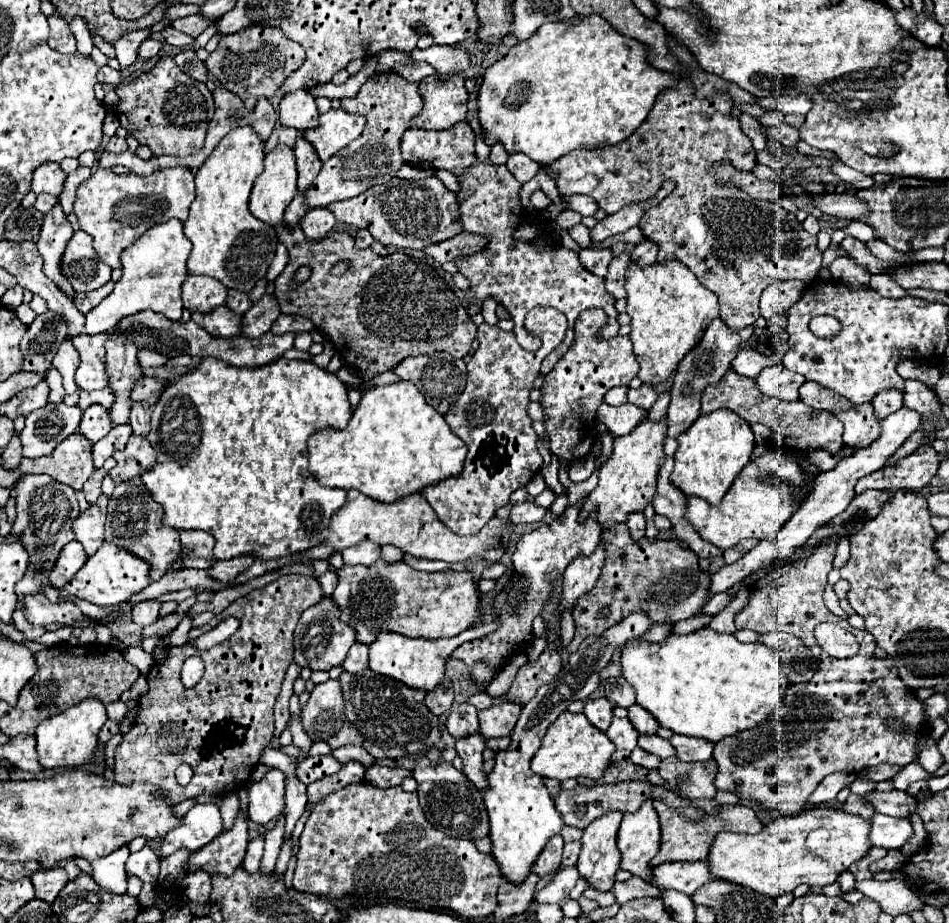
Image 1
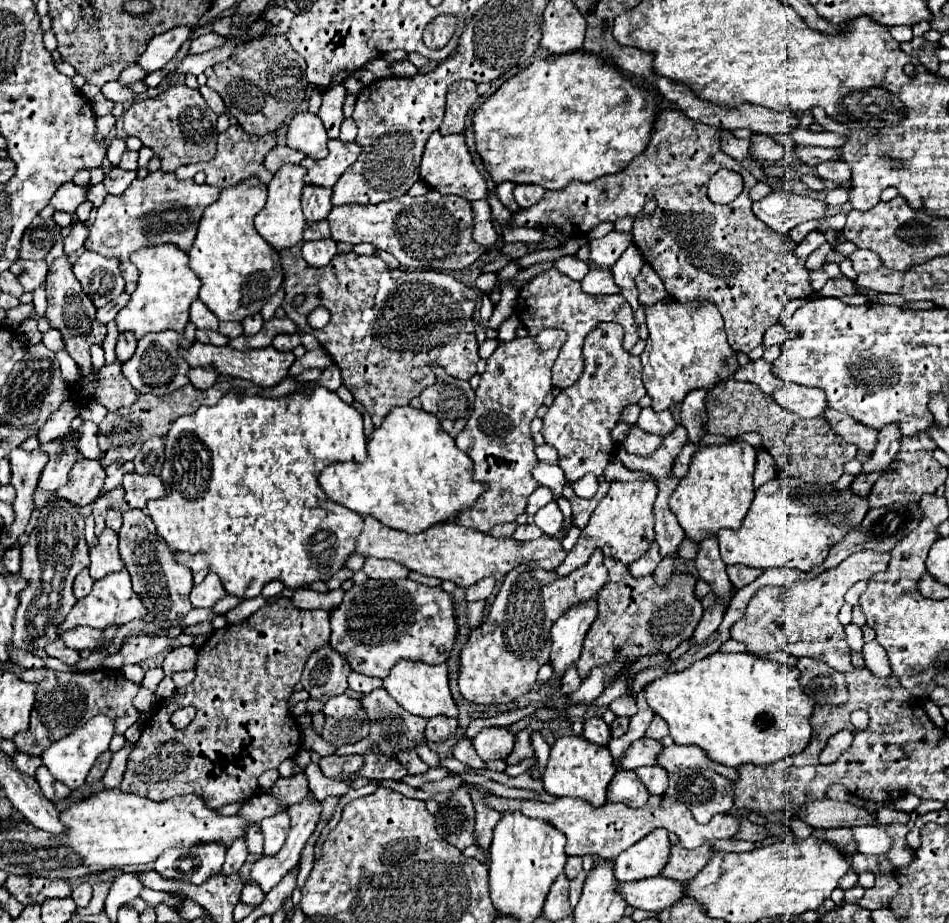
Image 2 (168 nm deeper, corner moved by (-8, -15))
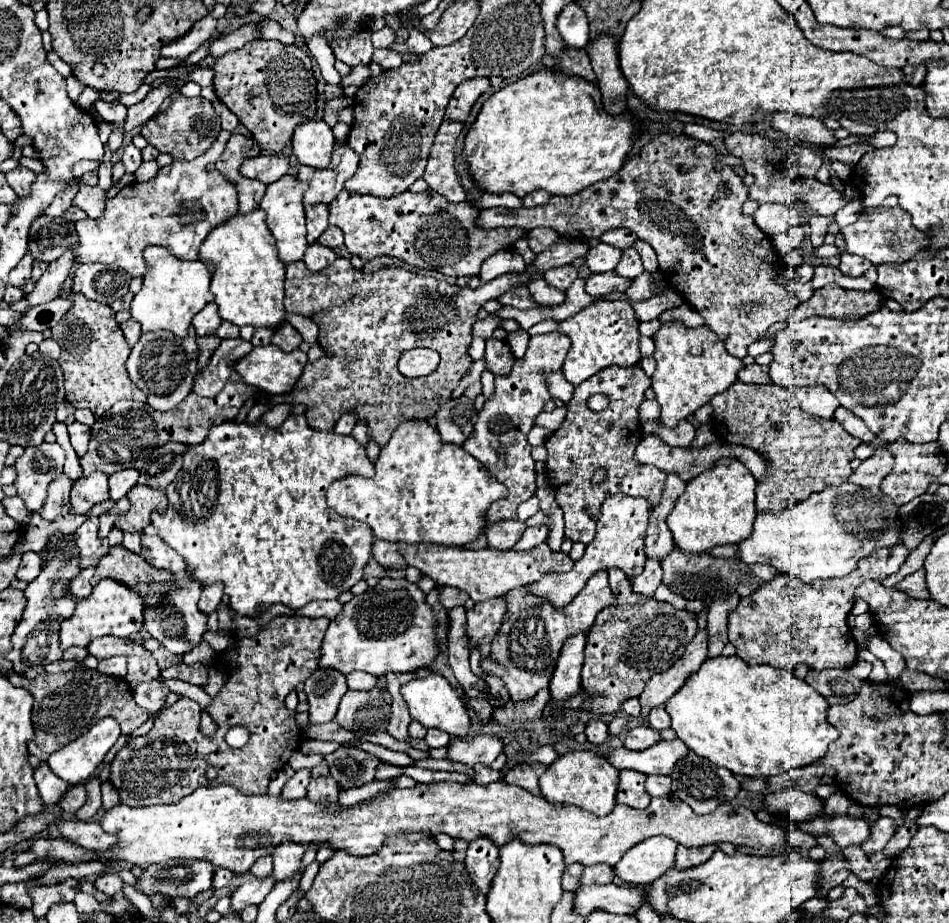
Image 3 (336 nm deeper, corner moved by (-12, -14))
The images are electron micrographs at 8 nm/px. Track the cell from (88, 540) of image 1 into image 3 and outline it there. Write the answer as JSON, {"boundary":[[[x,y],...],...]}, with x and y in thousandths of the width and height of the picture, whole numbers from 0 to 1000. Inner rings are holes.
{"boundary":[[[125,590],[117,593],[117,597],[106,606],[96,632],[100,634],[111,625],[130,632],[132,636],[142,640],[155,658],[163,658],[170,651],[170,642],[159,642],[159,634],[180,629],[182,621],[176,616],[159,614],[153,606]]]}

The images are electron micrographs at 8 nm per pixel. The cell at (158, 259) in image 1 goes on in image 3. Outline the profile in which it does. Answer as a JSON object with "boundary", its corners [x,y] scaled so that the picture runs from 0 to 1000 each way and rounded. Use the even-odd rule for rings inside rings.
{"boundary":[[[155,268],[151,272],[155,283],[155,296],[151,300],[149,315],[138,326],[138,341],[149,350],[151,359],[168,359],[176,356],[187,365],[197,365],[197,356],[201,346],[224,326],[220,315],[222,298],[212,283],[193,283],[178,274],[174,268]]]}

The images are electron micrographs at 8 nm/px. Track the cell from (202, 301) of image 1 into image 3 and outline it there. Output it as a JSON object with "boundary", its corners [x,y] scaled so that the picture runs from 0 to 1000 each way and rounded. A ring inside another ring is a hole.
{"boundary":[[[220,328],[214,337],[210,337],[203,343],[203,354],[205,354],[208,365],[224,363],[231,352],[233,352],[233,343],[231,343],[231,337],[229,337],[229,330],[227,328]]]}

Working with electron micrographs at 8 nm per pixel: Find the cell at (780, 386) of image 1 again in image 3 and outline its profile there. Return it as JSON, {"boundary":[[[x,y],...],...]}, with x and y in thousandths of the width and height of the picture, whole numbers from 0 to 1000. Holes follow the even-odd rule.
{"boundary":[[[867,417],[838,419],[838,421],[834,421],[834,426],[840,430],[840,434],[846,441],[846,445],[850,445],[852,450],[859,450],[859,452],[876,454],[880,443],[884,441],[882,430]]]}

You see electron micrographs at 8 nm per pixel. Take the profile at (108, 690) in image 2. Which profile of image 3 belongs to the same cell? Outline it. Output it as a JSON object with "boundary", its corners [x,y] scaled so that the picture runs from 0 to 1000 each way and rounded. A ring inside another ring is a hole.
{"boundary":[[[71,727],[71,729],[58,729],[58,731],[41,731],[37,736],[28,736],[18,729],[9,729],[7,736],[16,744],[24,744],[35,753],[35,790],[37,801],[31,805],[31,816],[50,822],[54,816],[62,814],[71,805],[79,803],[83,796],[94,792],[104,779],[119,777],[128,794],[136,796],[144,788],[149,788],[157,779],[157,770],[149,768],[138,753],[138,746],[134,744],[132,736],[115,733],[104,727]]]}

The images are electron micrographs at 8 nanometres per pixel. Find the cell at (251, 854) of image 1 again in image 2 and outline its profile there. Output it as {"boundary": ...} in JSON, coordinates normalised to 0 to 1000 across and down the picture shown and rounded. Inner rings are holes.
{"boundary":[[[260,956],[258,958],[258,962],[256,962],[256,969],[254,969],[254,977],[258,977],[258,979],[273,979],[275,975],[279,973],[279,969],[277,969],[277,964],[269,958],[269,956]]]}

